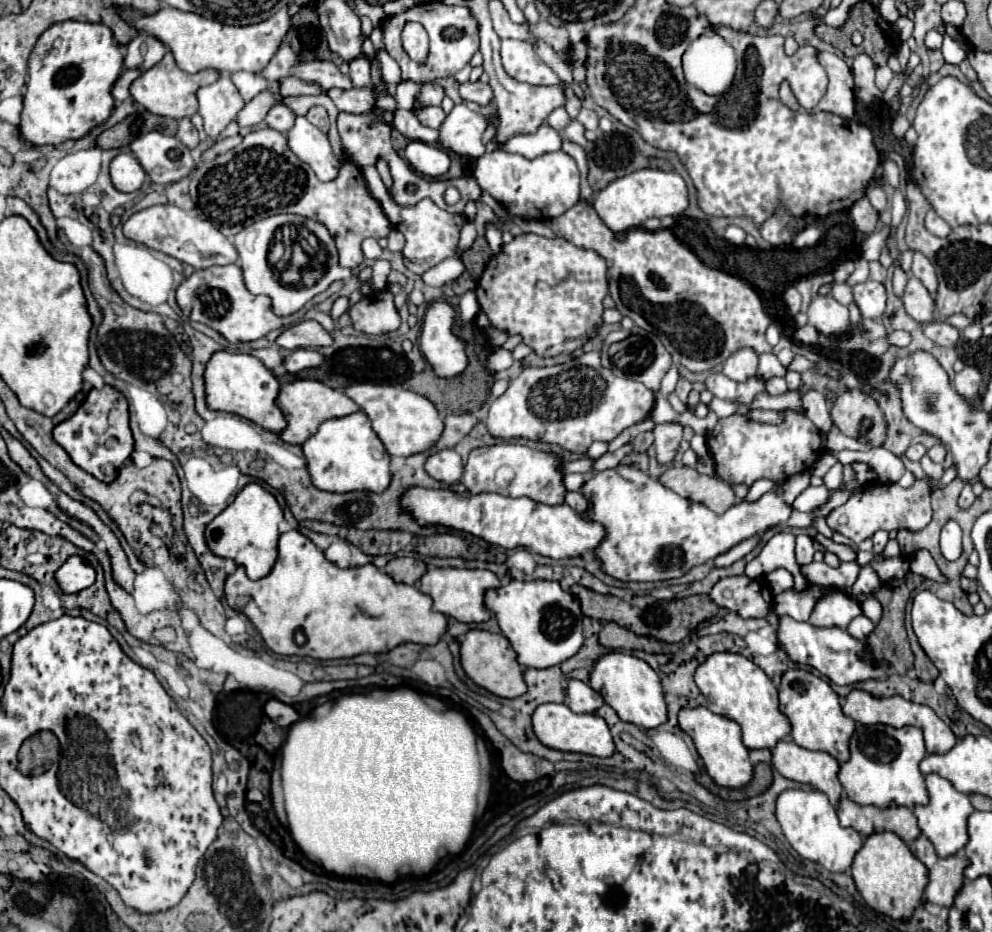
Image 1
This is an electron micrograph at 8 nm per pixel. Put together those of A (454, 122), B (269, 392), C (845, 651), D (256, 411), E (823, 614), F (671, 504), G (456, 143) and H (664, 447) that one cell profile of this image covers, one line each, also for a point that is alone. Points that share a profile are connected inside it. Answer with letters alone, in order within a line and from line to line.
A G
B D
C
E
F
H

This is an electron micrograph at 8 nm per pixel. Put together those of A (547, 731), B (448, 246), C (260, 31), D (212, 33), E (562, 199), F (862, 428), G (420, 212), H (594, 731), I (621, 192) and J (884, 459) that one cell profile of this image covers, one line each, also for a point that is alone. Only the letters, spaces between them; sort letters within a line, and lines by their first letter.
A H
B G
C D
E
F
I
J

